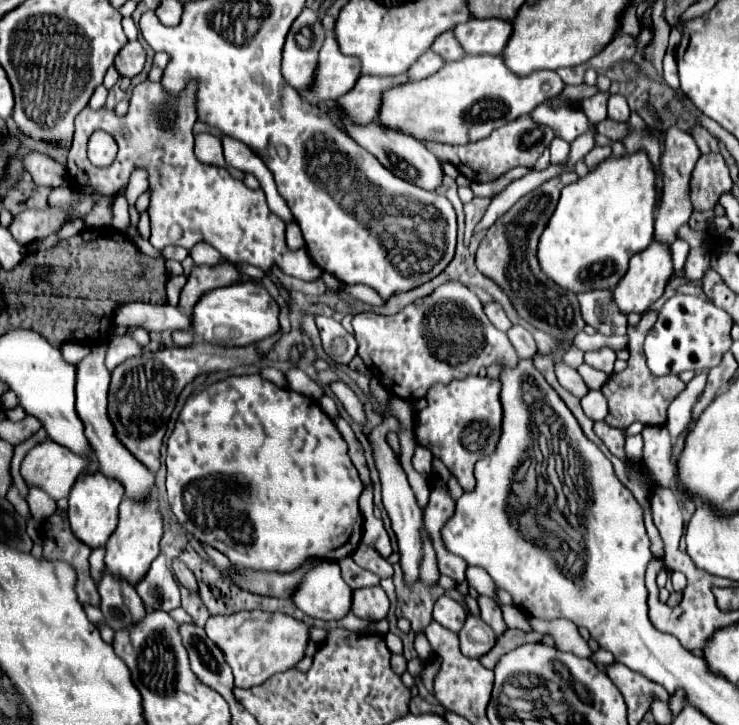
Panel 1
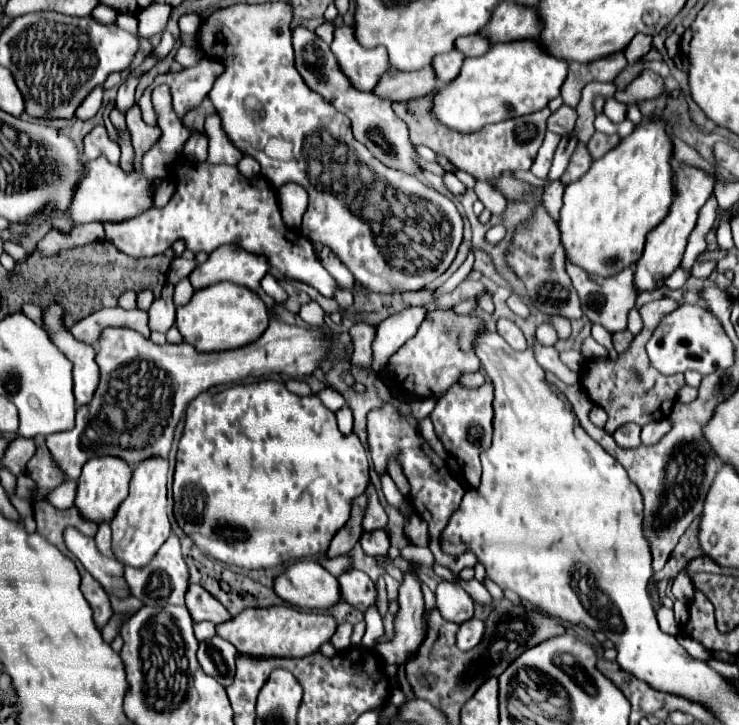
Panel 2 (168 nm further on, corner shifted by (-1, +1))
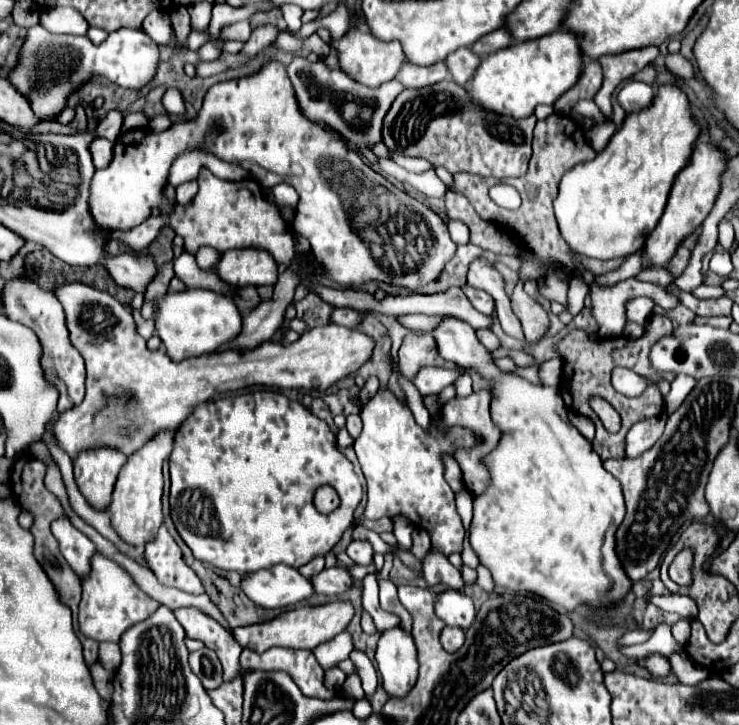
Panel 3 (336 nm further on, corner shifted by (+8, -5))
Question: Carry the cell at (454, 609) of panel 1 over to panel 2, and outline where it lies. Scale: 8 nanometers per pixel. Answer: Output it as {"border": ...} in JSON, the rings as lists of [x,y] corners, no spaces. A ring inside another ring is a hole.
{"border":[[[440,581],[436,587],[436,601],[438,601],[438,611],[446,621],[460,625],[472,619],[474,601],[470,595],[466,595],[466,591],[460,585]]]}

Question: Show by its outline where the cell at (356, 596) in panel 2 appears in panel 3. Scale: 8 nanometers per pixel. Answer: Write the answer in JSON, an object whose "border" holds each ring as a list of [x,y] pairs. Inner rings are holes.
{"border":[[[345,567],[323,569],[321,573],[313,575],[309,581],[315,593],[325,593],[325,595],[341,595],[353,585],[353,579]]]}

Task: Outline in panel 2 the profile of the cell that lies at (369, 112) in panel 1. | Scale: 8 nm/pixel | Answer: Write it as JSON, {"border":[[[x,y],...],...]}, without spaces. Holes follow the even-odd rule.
{"border":[[[424,67],[420,71],[386,71],[372,93],[380,99],[388,99],[392,103],[406,103],[428,95],[436,87],[432,67]]]}

